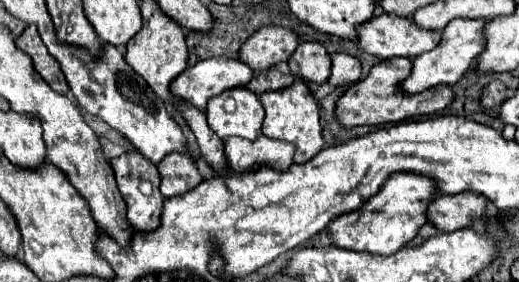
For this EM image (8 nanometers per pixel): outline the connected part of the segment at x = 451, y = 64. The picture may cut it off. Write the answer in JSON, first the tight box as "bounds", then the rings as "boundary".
{"bounds":[400,18,486,94],"boundary":[[[464,18],[452,20],[440,32],[440,44],[436,48],[412,58],[412,72],[404,82],[400,82],[400,88],[408,94],[418,94],[438,84],[448,84],[448,86],[456,84],[462,78],[462,74],[476,62],[478,54],[484,48],[484,38],[482,38],[484,24],[486,24],[484,20],[464,20]]]}

